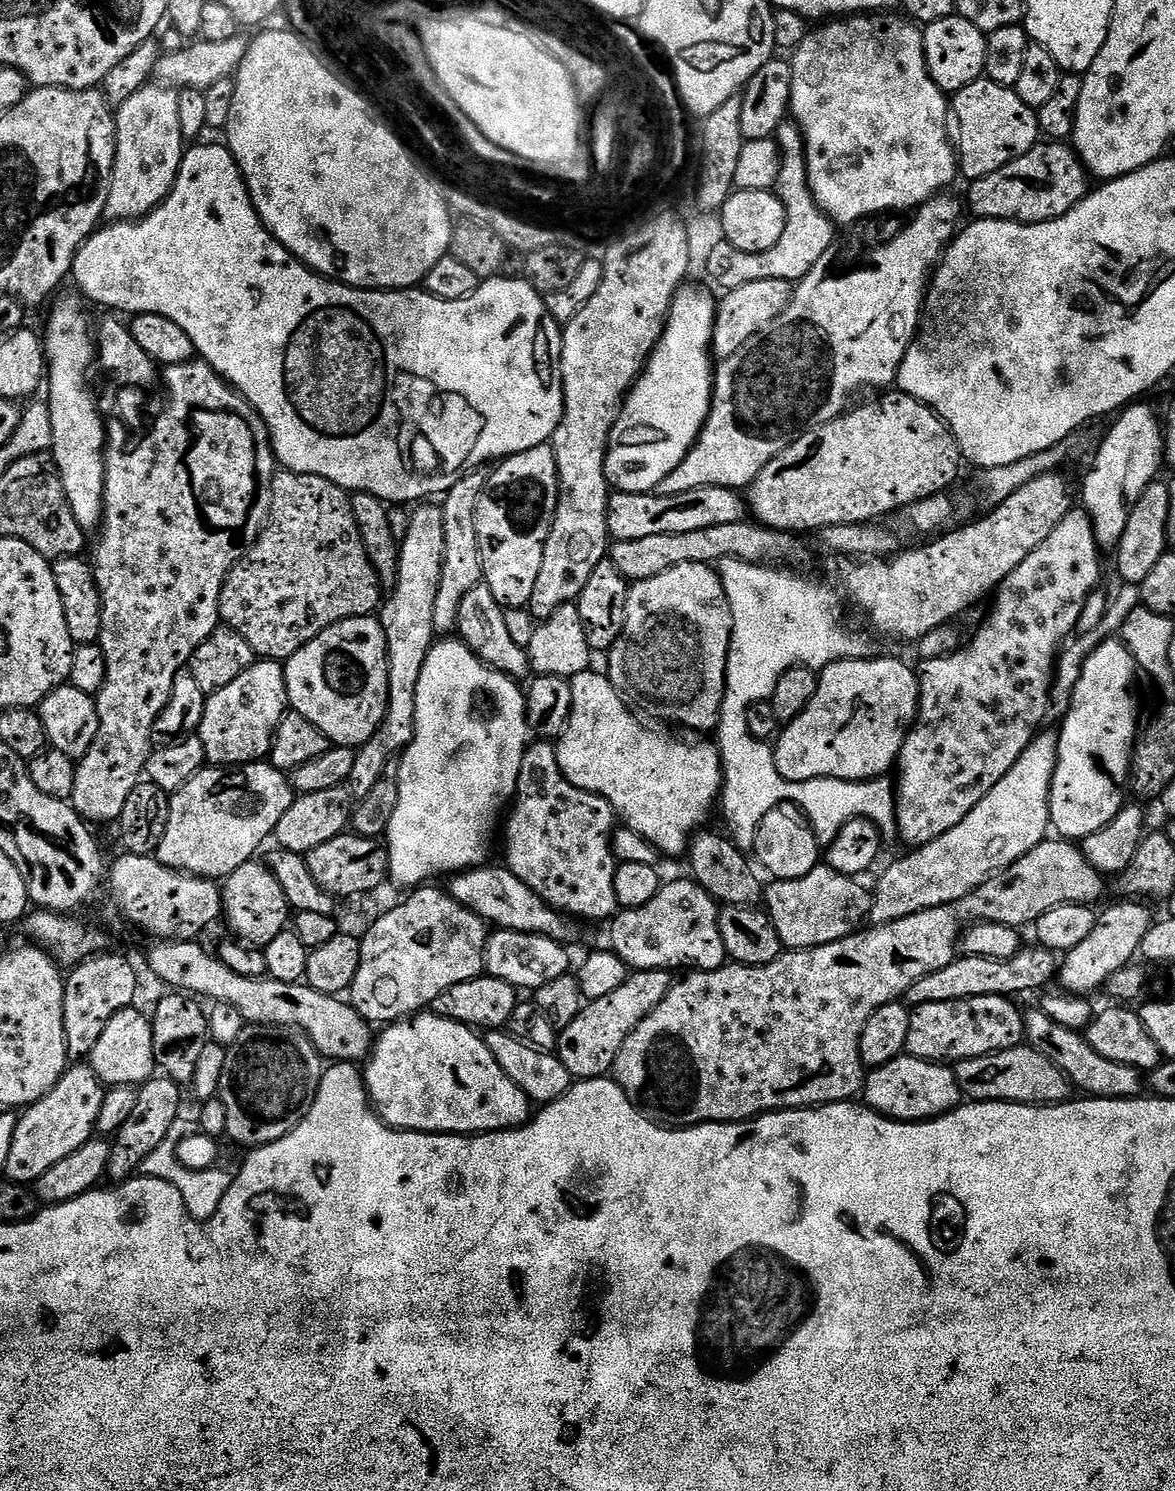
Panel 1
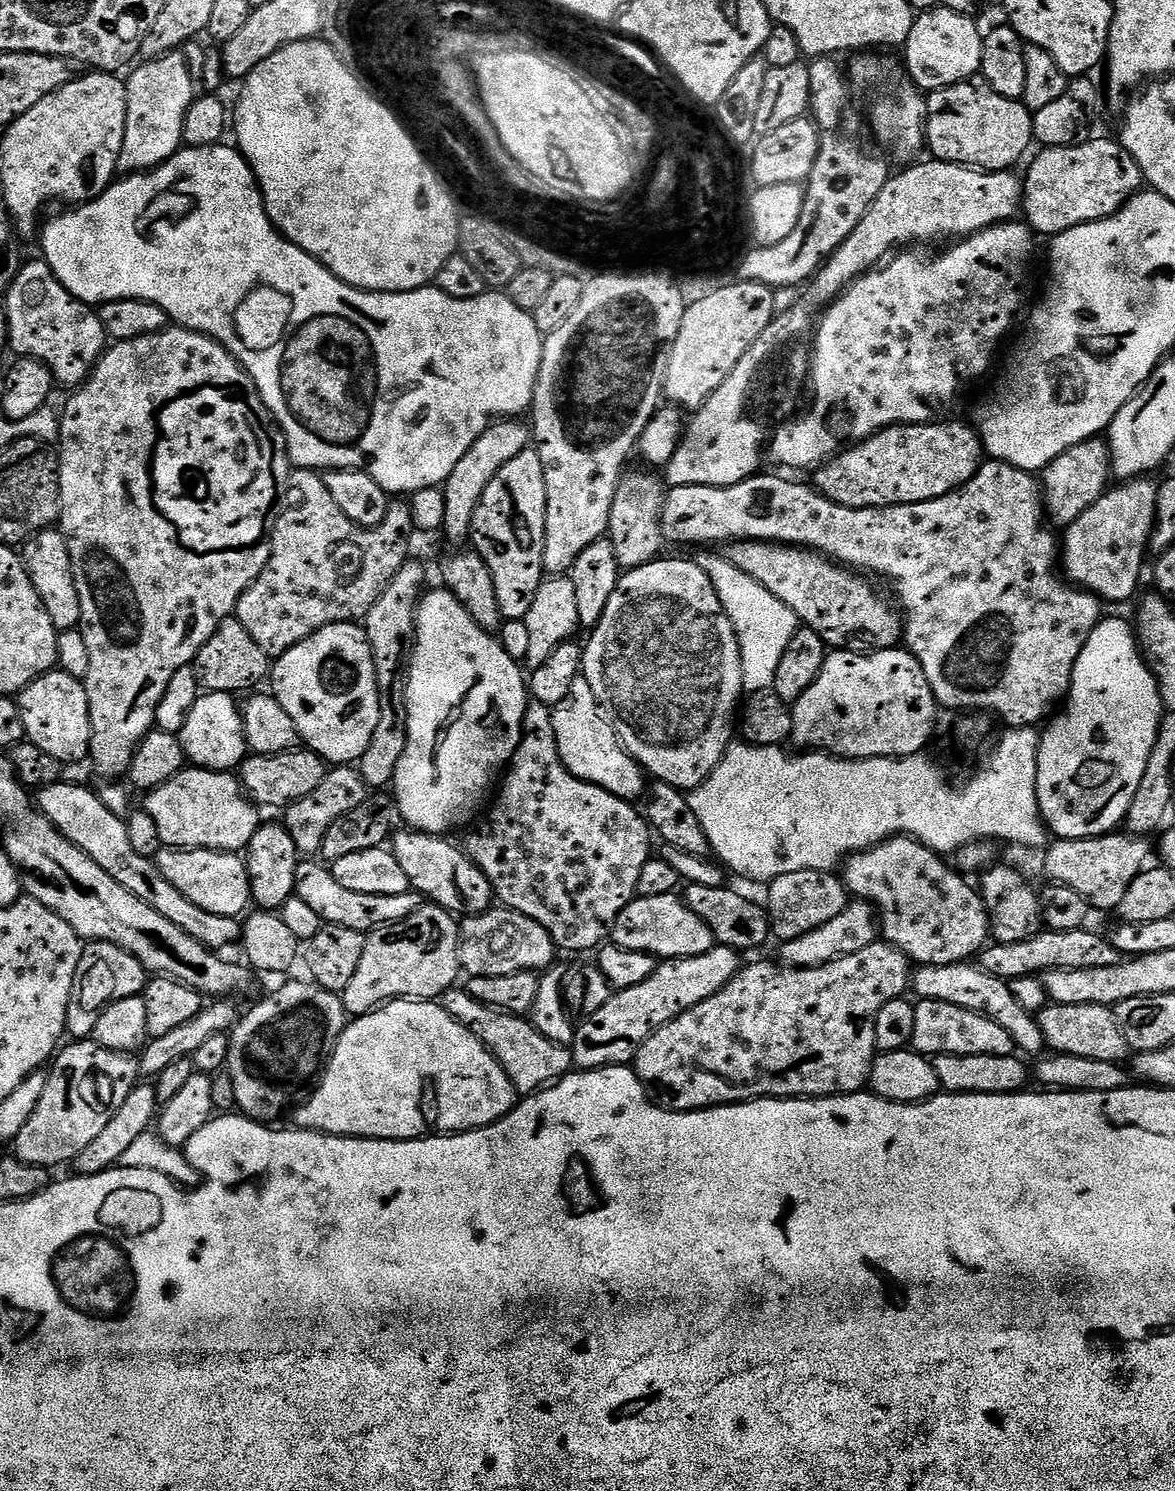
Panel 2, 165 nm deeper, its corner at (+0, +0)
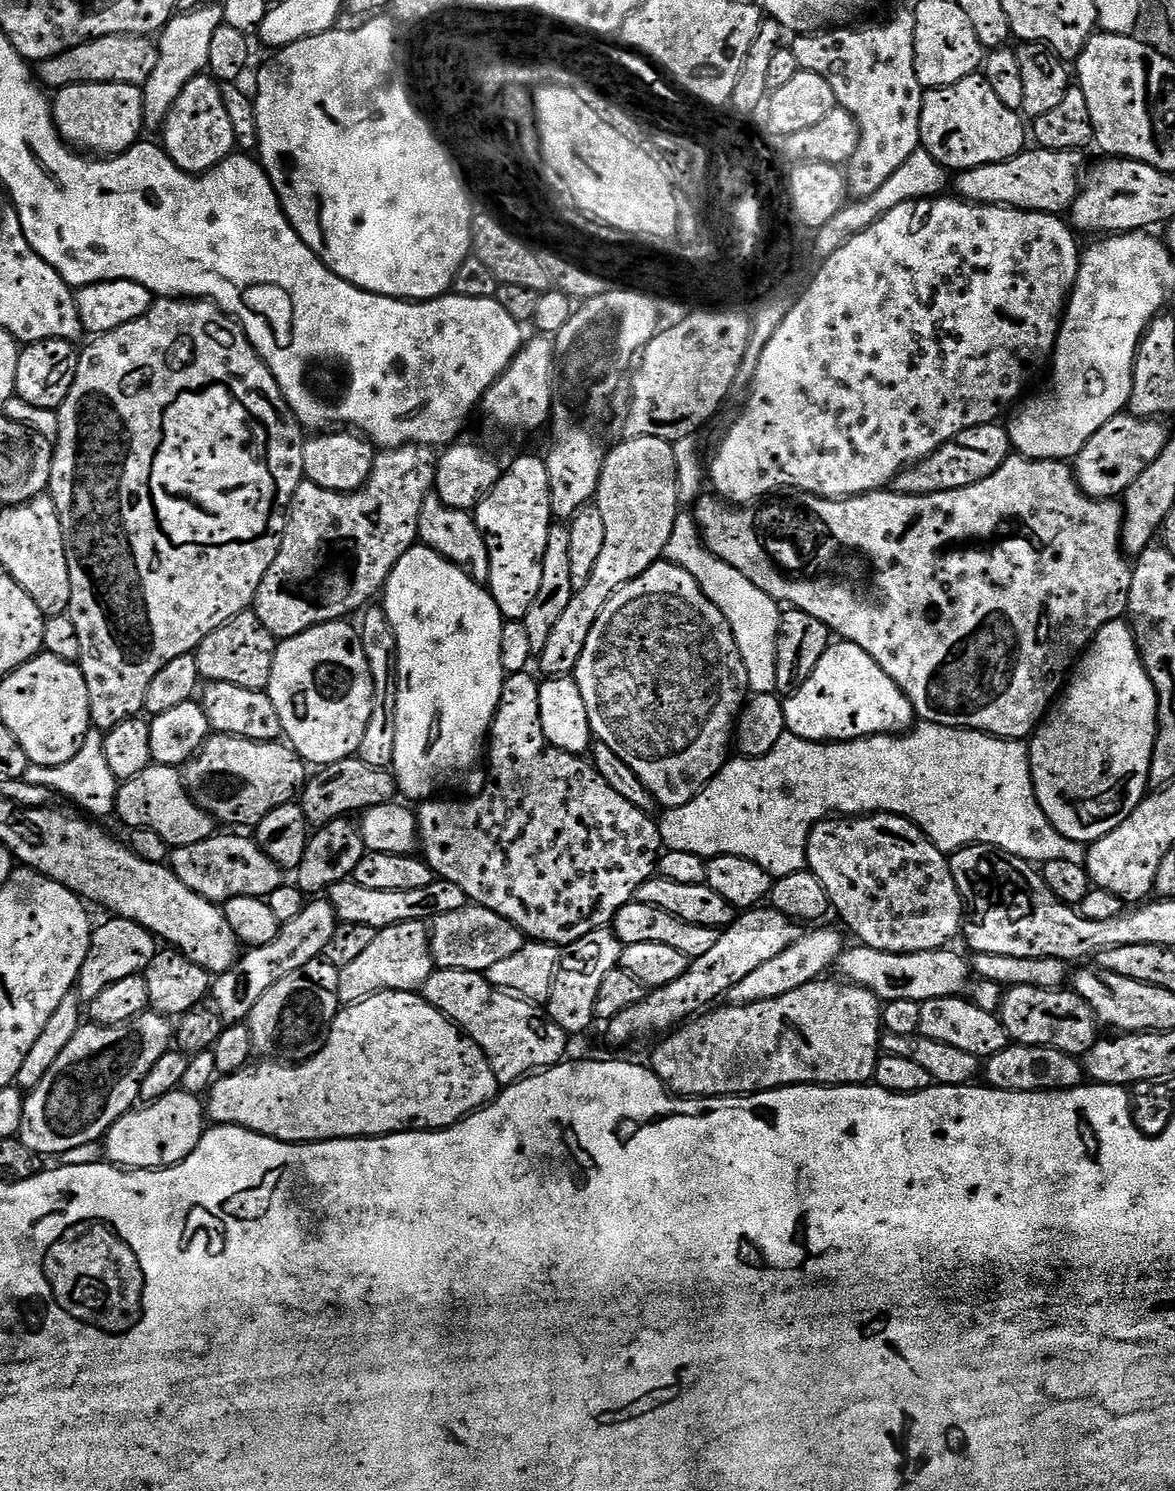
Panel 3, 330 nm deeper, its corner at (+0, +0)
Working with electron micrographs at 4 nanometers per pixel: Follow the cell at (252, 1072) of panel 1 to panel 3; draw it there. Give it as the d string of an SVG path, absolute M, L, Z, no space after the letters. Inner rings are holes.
M321 958L286 974L282 982L274 982L258 998L246 1021L253 1053L268 1062L299 1062L318 1055L342 1007L338 998L339 977L340 969Z

